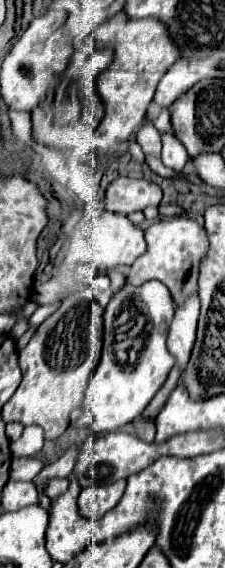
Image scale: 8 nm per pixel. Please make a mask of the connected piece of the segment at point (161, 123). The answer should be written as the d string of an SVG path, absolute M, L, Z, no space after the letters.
M164 108L160 114L158 114L158 118L156 118L156 128L162 132L162 134L166 134L166 132L170 132L172 134L172 124L170 124L170 112Z

